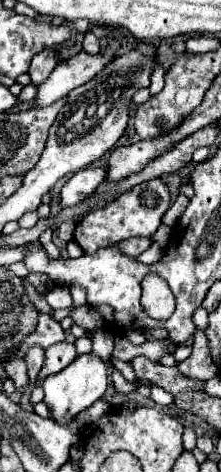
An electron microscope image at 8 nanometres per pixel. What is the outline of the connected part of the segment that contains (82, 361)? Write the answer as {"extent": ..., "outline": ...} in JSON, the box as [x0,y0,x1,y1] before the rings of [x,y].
{"extent":[43,354,107,424],"outline":[[[83,354],[77,356],[77,360],[73,364],[69,364],[67,368],[63,368],[61,372],[47,376],[43,382],[45,388],[45,406],[49,410],[49,418],[57,424],[71,424],[75,422],[77,414],[85,408],[89,408],[93,402],[97,402],[99,398],[103,398],[105,390],[107,390],[107,364],[97,358],[95,354]]]}

